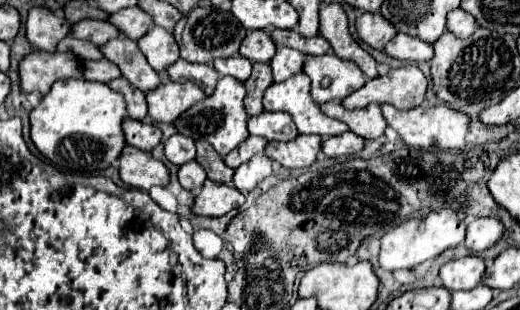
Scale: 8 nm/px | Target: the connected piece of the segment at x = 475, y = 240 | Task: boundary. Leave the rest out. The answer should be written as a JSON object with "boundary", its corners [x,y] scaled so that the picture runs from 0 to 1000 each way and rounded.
{"boundary":[[[954,697],[915,703],[912,716],[900,723],[896,794],[912,813],[927,813],[950,794],[965,768],[965,755],[969,755],[969,723]]]}

